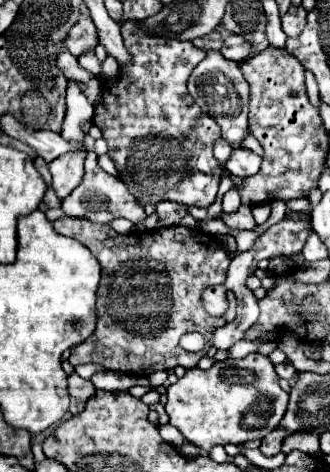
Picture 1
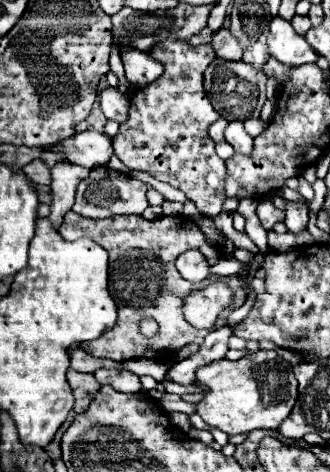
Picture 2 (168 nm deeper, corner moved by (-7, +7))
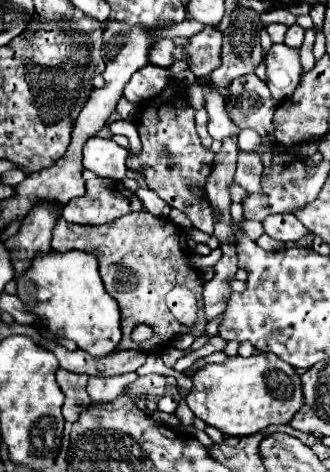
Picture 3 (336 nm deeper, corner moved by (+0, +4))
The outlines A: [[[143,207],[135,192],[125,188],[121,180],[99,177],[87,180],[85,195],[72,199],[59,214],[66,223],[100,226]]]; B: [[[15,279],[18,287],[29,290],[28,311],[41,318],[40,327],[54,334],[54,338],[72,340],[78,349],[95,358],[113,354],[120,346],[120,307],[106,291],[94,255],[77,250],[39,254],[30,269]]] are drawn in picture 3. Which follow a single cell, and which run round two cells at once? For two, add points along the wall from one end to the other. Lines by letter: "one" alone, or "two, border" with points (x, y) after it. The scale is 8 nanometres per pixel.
A: one
B: one

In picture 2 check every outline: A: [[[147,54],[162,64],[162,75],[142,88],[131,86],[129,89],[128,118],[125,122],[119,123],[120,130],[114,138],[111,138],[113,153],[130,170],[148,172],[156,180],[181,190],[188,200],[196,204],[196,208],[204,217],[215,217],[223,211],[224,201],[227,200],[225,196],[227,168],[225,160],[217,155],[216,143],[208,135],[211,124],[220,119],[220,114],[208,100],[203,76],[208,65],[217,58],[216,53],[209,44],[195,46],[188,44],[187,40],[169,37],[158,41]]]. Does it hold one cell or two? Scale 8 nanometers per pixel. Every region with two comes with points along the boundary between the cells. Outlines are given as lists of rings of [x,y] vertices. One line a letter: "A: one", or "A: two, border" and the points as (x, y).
A: one

